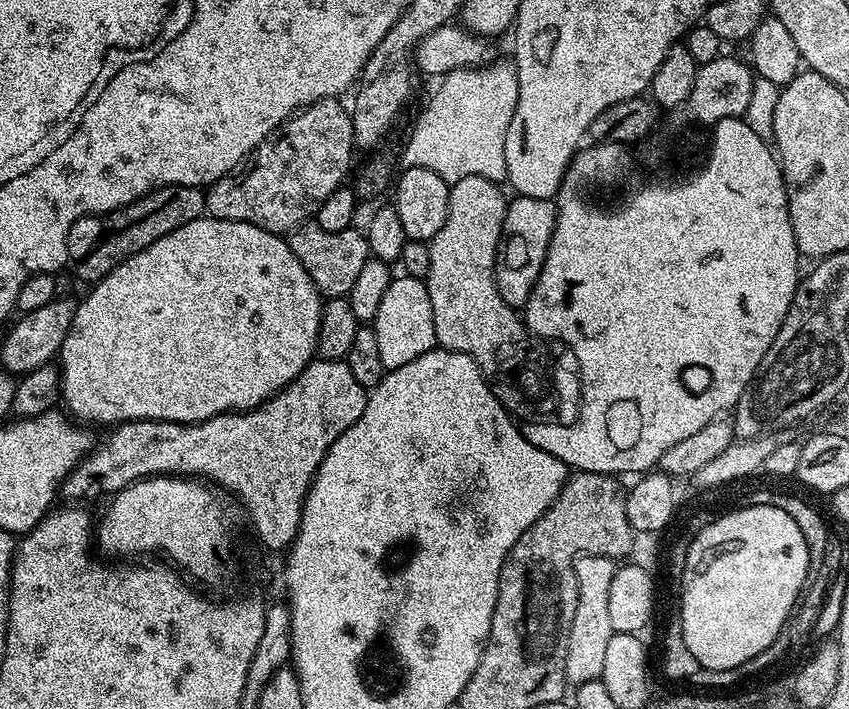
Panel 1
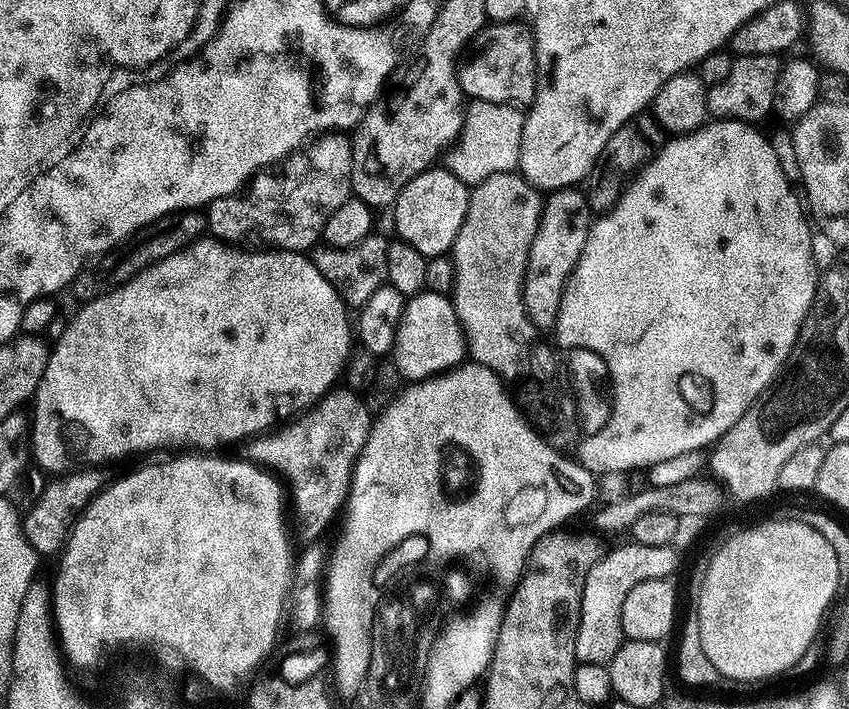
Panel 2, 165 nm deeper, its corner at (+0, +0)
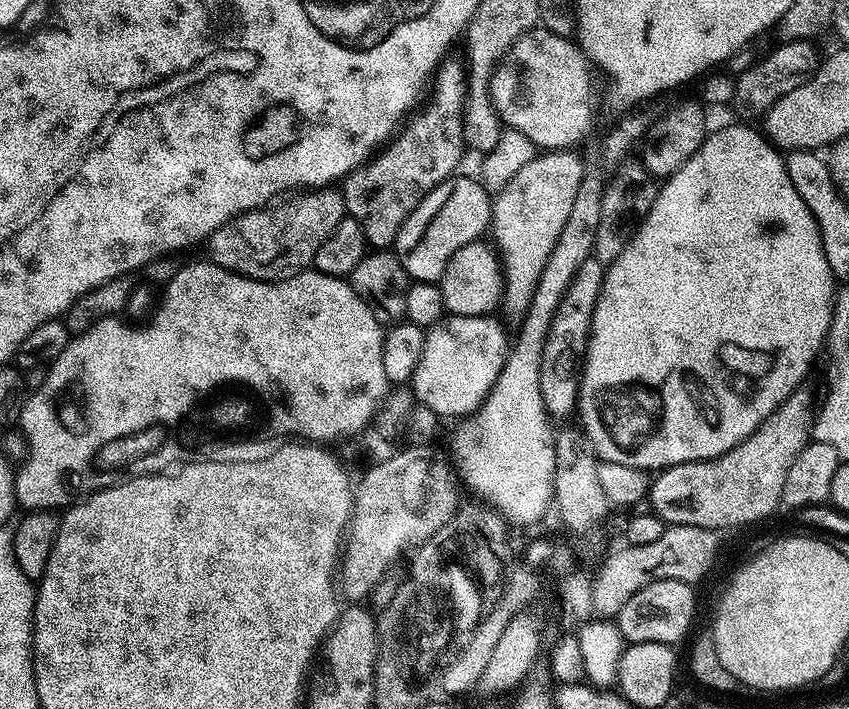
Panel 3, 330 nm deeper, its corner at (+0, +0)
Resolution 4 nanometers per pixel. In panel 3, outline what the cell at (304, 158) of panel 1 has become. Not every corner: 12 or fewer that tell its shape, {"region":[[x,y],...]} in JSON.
{"region":[[304,190],[218,226],[206,256],[255,280],[307,269],[345,218]]}

